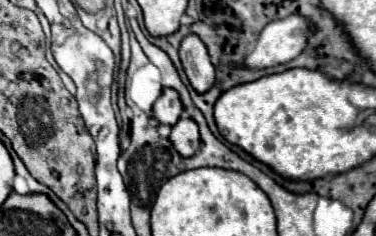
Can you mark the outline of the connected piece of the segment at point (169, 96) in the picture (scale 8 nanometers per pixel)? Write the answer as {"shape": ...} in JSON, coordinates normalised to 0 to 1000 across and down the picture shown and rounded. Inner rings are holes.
{"shape":[[[434,381],[434,398],[418,415],[418,432],[407,441],[407,500],[423,517],[423,525],[444,525],[444,534],[460,534],[481,483],[487,483],[487,449],[476,432],[476,407],[465,381]]]}

